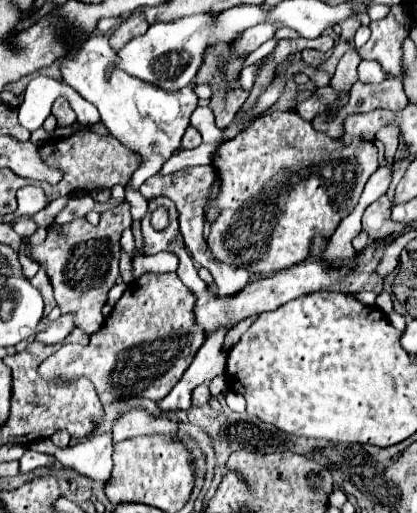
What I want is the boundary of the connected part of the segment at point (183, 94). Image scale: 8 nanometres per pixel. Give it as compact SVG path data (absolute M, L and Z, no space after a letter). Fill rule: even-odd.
M109 33L91 35L77 43L79 47L69 57L61 59L61 71L63 81L99 109L101 121L105 123L109 133L125 147L141 155L141 163L129 183L133 189L137 189L143 181L159 173L163 163L181 149L181 137L189 127L191 113L197 107L197 95L193 93L193 85L187 85L179 91L163 91L161 87L143 83L141 79L135 79L121 69L115 69L111 73L111 79L107 79L105 69L115 61L117 55L109 45L109 37Z

